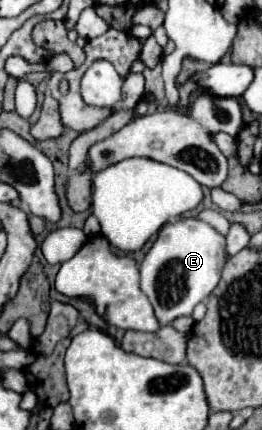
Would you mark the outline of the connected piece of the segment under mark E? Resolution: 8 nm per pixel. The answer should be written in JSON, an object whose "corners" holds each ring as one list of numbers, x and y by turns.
{"corners":[[197,218,165,224,141,262,141,290,149,298,159,324,167,326,181,316,191,316,193,308,217,286,225,262,225,238,209,224]]}

